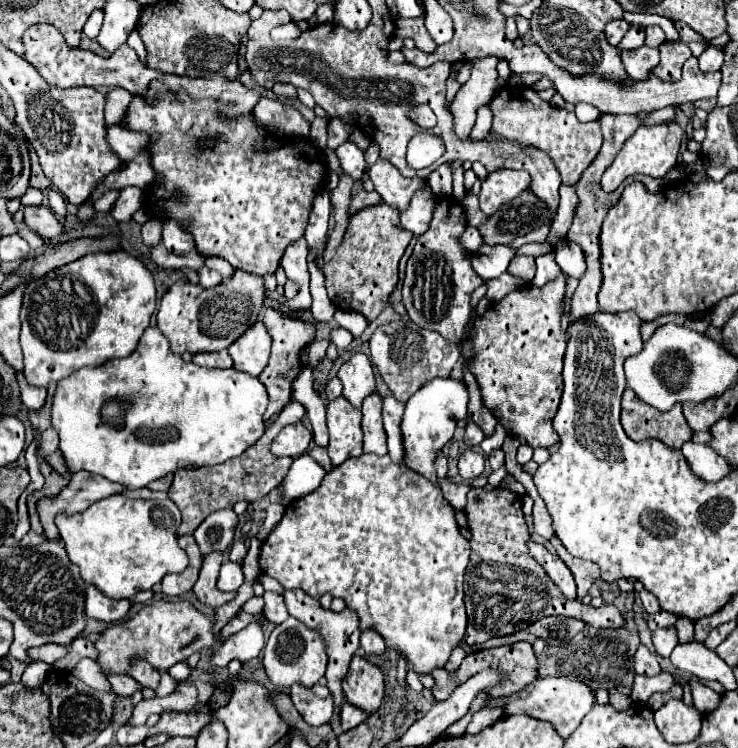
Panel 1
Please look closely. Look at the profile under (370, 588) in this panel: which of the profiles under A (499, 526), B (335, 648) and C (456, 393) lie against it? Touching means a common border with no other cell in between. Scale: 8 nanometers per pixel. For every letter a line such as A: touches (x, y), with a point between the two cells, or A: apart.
A: touches (464, 590)
B: touches (302, 592)
C: touches (418, 474)

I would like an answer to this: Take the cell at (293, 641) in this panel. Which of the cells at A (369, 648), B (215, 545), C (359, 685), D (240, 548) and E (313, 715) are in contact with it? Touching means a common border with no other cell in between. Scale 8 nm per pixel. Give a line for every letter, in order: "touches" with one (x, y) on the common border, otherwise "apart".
A: apart
B: apart
C: apart
D: apart
E: touches (300, 686)

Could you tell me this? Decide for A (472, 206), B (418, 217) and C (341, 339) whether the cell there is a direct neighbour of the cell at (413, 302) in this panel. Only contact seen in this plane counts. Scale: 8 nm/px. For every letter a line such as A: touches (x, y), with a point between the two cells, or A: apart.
A: touches (463, 212)
B: touches (431, 219)
C: apart

